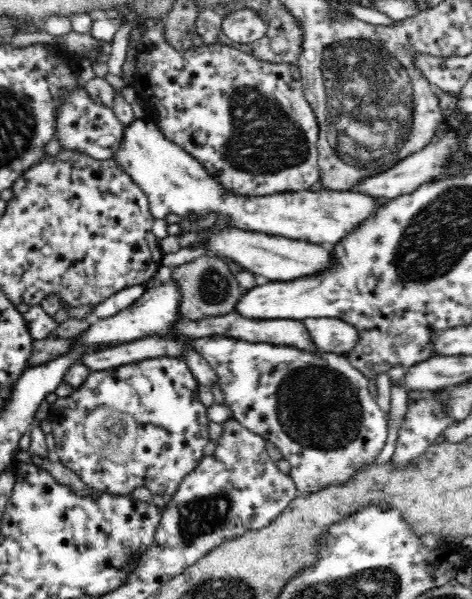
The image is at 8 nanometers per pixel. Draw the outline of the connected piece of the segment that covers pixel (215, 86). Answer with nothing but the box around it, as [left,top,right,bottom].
[131,19,320,196]

